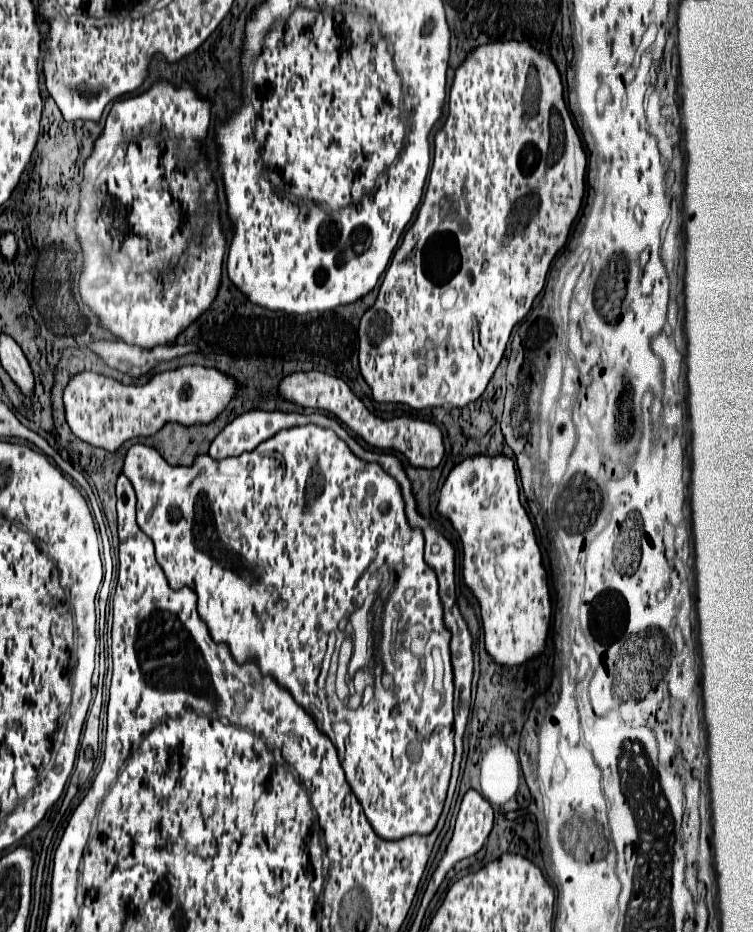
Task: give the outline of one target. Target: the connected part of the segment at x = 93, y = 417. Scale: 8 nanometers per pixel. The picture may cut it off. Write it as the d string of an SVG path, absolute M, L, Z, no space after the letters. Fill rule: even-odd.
M198 365L158 373L144 385L122 385L112 377L84 371L74 375L64 389L66 421L72 433L82 441L106 451L116 451L132 437L154 435L168 421L182 425L214 421L236 395L236 389L238 385L232 377L226 377L218 369Z

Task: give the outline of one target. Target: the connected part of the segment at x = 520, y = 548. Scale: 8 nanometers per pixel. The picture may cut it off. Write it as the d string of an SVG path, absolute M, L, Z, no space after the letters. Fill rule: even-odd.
M478 455L462 461L450 471L438 509L452 521L462 539L464 583L480 601L486 651L496 663L508 667L542 653L552 603L534 527L518 499L514 461L502 455Z

